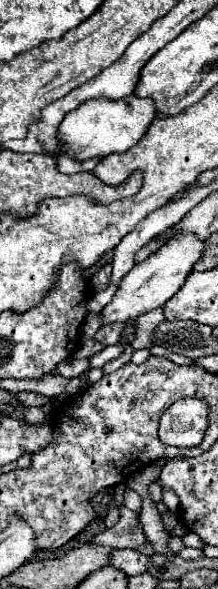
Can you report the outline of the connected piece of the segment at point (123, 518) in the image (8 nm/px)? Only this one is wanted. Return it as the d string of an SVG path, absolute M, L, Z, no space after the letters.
M126 484L116 486L114 496L112 496L112 500L116 504L120 504L118 506L120 508L120 522L114 528L96 534L92 538L92 544L100 544L100 546L108 546L108 548L138 548L138 546L146 544L146 536L144 536L144 530L138 522L138 514L124 506L124 498L122 498L124 488L126 488Z

